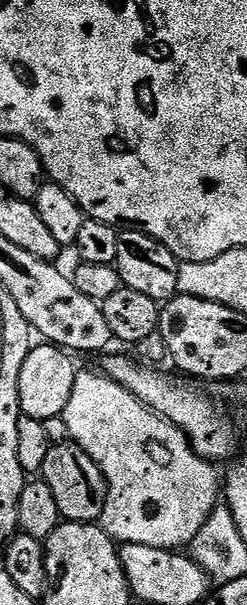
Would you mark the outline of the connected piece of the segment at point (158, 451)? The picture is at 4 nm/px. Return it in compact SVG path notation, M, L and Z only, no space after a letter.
M94 369L94 371L78 370L75 377L75 389L71 391L71 401L67 401L67 409L63 418L67 425L69 439L76 443L78 447L81 447L83 453L87 453L87 457L91 457L91 461L95 461L95 465L99 465L99 469L105 478L105 483L109 487L99 525L113 538L114 543L118 545L126 543L130 543L131 545L151 545L155 549L163 549L164 551L184 548L181 547L184 543L185 546L192 544L193 538L199 533L199 529L203 529L203 525L209 520L209 515L213 512L214 507L218 506L219 471L213 468L216 466L210 460L200 459L195 454L193 444L189 442L189 438L176 425L167 422L166 419L161 419L151 408L143 405L131 393L127 393L127 389L123 389L123 385L111 381L97 369Z

